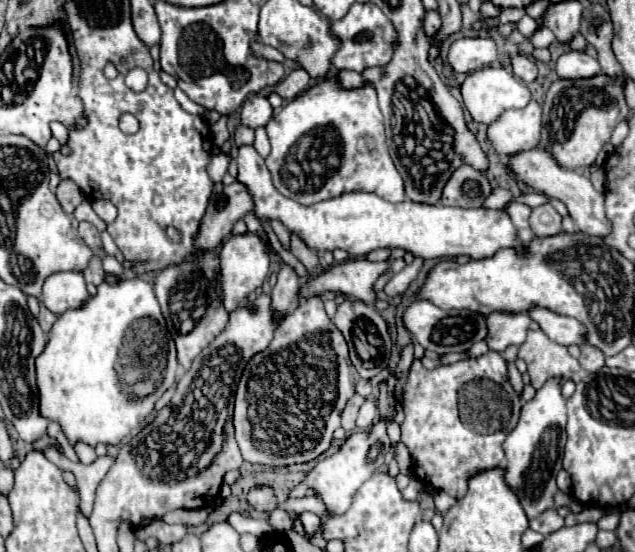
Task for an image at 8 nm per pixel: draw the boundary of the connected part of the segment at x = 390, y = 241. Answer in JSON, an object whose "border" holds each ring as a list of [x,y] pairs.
{"border":[[[253,146],[239,148],[237,164],[237,182],[241,182],[251,194],[253,214],[259,220],[279,220],[291,234],[297,234],[311,250],[317,252],[333,252],[341,248],[349,252],[351,258],[359,258],[377,248],[401,248],[423,260],[455,258],[461,254],[473,260],[483,260],[491,258],[501,248],[515,248],[519,254],[525,252],[525,244],[517,238],[515,224],[505,210],[463,210],[443,204],[415,204],[413,200],[391,204],[377,194],[367,192],[341,194],[331,200],[303,206],[275,190],[265,160],[255,152]]]}

